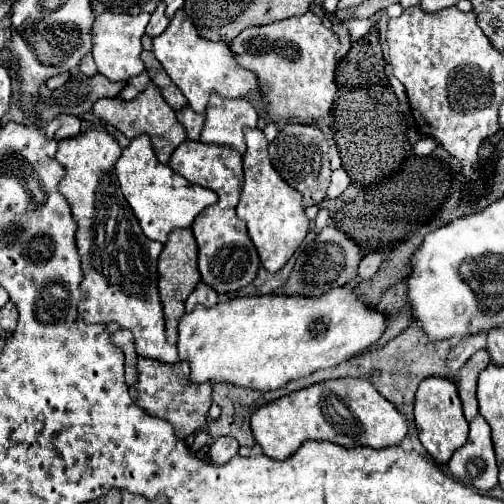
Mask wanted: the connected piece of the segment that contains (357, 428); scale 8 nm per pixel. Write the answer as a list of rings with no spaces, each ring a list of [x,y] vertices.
[[[330,379],[300,391],[288,393],[264,407],[258,407],[250,419],[254,441],[260,443],[264,455],[272,459],[288,459],[302,441],[332,441],[344,447],[370,445],[374,449],[402,443],[408,423],[396,407],[384,399],[368,379]]]

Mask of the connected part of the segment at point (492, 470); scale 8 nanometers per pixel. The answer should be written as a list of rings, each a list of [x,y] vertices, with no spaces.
[[[482,415],[470,421],[468,441],[454,451],[448,469],[456,479],[478,491],[488,491],[498,485],[498,465],[492,449],[490,427]]]

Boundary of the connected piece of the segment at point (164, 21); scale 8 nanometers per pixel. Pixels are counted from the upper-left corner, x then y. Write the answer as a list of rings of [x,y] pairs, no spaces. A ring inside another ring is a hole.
[[[160,3],[160,5],[156,7],[156,11],[152,13],[152,19],[150,19],[148,27],[146,27],[146,33],[148,33],[150,37],[160,35],[160,33],[162,33],[162,31],[168,27],[170,19],[164,15],[164,9],[166,9],[166,5],[164,5],[164,3]]]

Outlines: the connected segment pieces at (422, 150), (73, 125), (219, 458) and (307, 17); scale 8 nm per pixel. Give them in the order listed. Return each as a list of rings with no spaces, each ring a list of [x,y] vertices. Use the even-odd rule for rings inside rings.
[[[432,137],[420,139],[420,141],[416,143],[416,147],[414,147],[414,153],[416,153],[416,155],[430,155],[430,153],[436,149],[436,145],[438,145],[438,141],[432,139]]]
[[[58,115],[46,125],[44,131],[48,137],[52,137],[56,141],[68,139],[68,137],[74,137],[80,133],[80,119],[74,115]]]
[[[220,437],[210,447],[210,459],[216,465],[224,465],[228,459],[232,459],[238,453],[238,449],[240,449],[240,445],[236,443],[236,439]]]
[[[312,11],[262,27],[248,27],[230,43],[230,47],[236,53],[238,63],[254,71],[264,85],[264,103],[268,105],[274,123],[286,119],[310,123],[332,109],[338,91],[334,71],[338,65],[336,51],[340,41]]]

